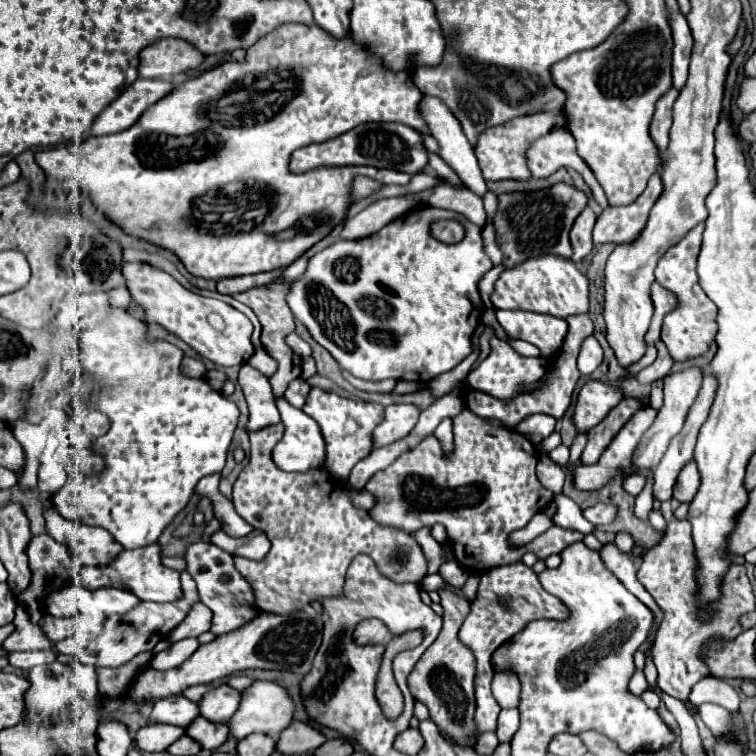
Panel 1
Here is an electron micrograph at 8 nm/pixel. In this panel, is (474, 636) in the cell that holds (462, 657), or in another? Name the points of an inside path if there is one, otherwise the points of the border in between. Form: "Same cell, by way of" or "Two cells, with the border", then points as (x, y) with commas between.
Two cells, with the border (470, 602), (470, 613), (465, 621), (463, 621), (458, 636), (461, 643), (466, 645), (475, 656), (475, 711)

